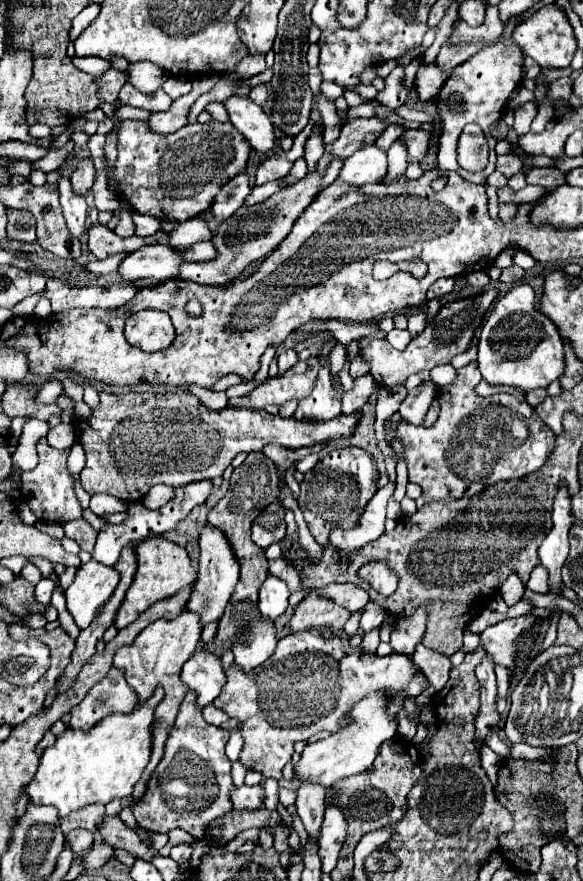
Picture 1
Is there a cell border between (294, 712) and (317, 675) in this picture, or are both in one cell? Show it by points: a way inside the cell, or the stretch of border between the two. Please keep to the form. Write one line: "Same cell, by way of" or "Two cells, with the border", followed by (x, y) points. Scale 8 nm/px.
Same cell, by way of (310, 696)

